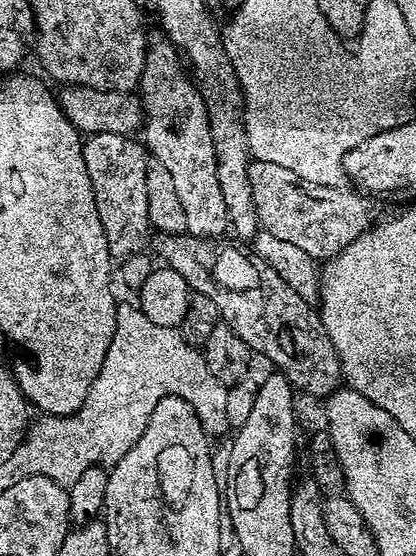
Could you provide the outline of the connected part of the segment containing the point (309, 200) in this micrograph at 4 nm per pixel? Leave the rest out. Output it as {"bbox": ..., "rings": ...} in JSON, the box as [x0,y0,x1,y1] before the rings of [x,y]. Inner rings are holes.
{"bbox":[249,159,374,262],"rings":[[[256,159],[250,160],[249,174],[260,228],[307,251],[318,262],[342,253],[374,224],[372,200],[356,188],[341,190],[336,184],[320,185],[295,175],[288,167],[279,167],[279,163]]]}

